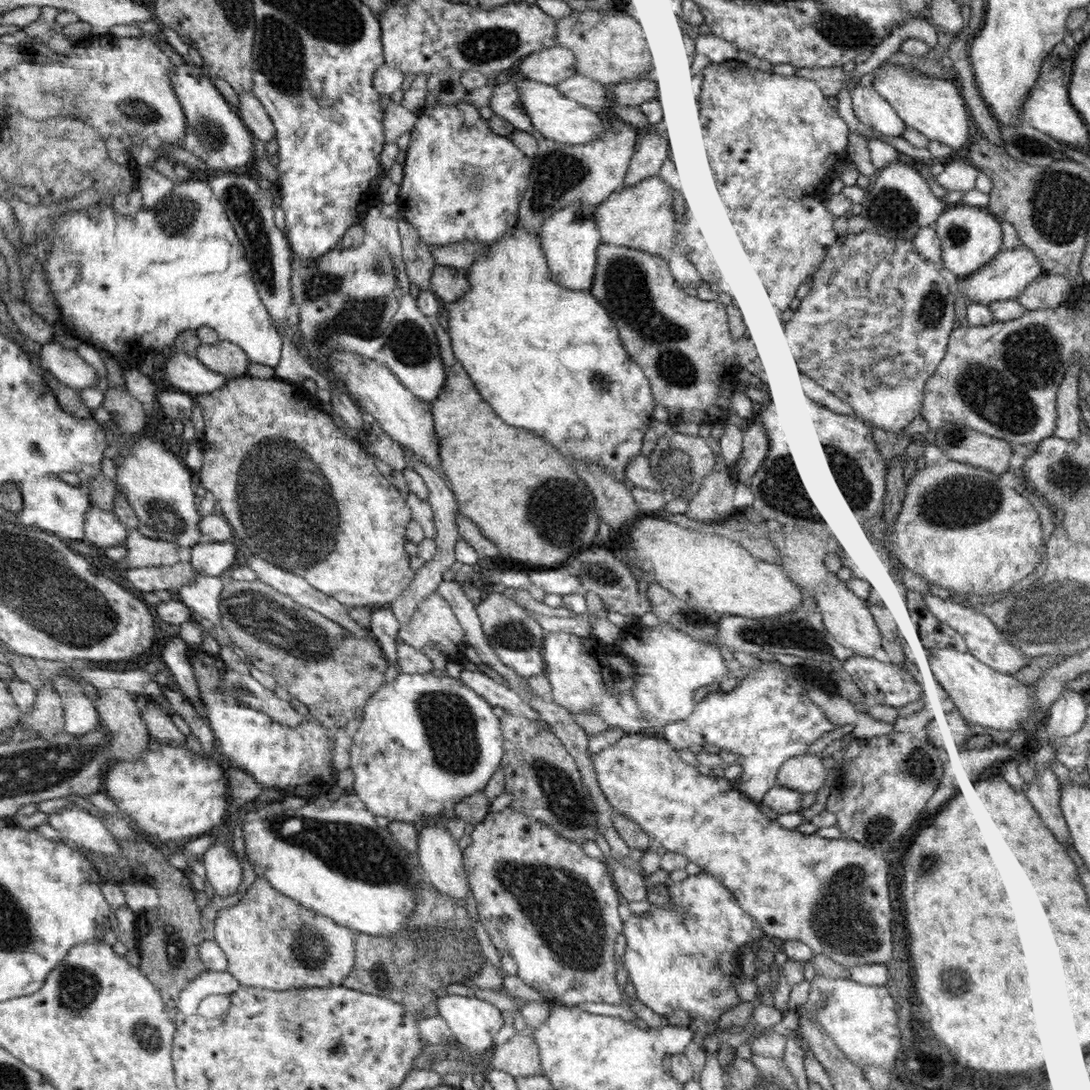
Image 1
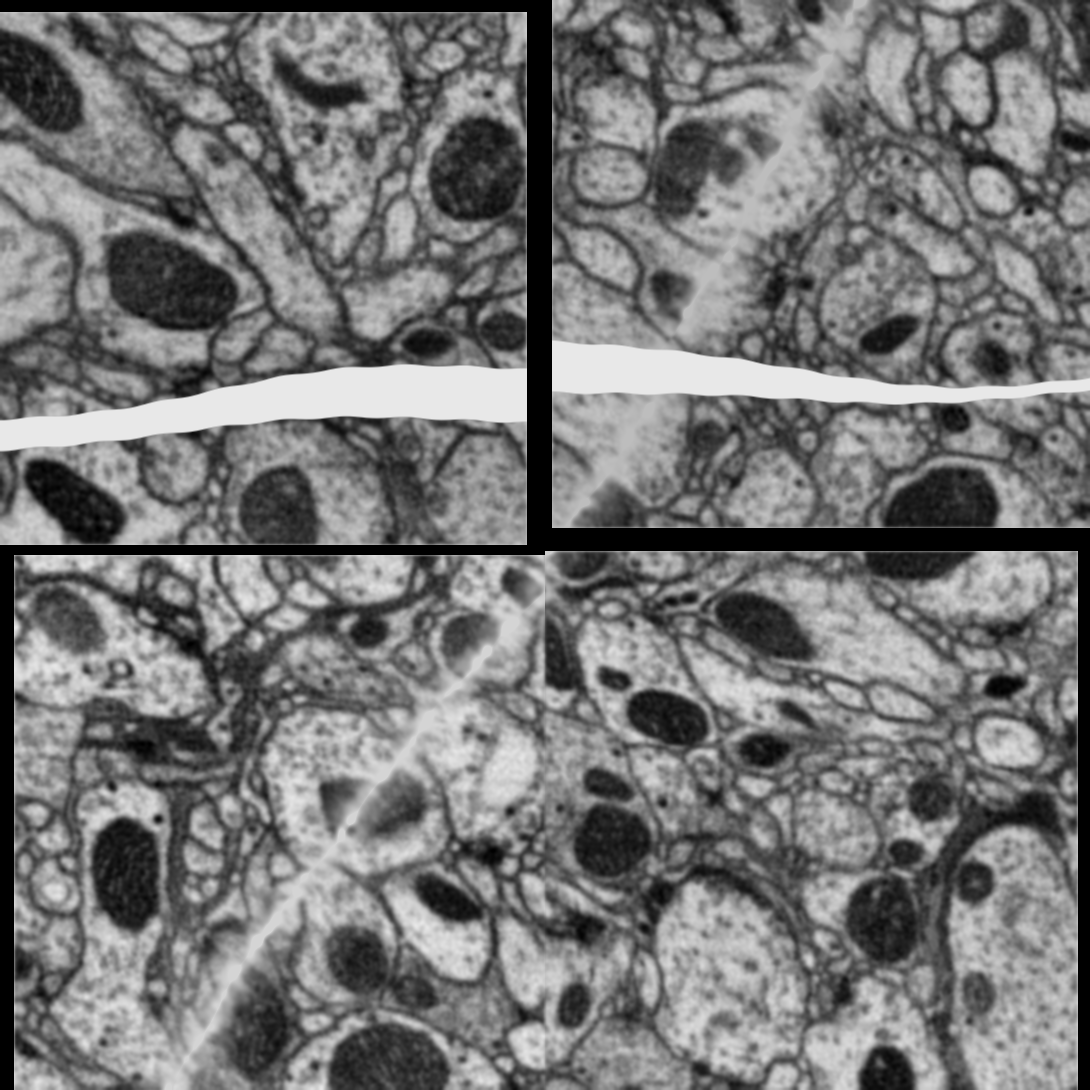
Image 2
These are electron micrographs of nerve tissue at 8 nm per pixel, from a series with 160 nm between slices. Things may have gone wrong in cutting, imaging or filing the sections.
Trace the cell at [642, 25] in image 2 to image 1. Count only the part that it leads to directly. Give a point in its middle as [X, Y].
[553, 65]

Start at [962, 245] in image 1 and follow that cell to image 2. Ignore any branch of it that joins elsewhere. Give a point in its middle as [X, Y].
[994, 192]

